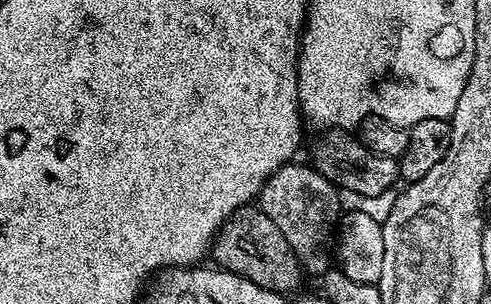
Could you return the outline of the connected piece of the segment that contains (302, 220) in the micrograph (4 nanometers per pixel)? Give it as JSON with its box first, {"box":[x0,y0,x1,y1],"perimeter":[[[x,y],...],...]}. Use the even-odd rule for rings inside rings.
{"box":[259,161,342,277],"perimeter":[[[290,161],[281,167],[270,177],[264,185],[261,186],[259,196],[259,206],[261,210],[267,213],[267,217],[271,217],[271,221],[275,221],[275,225],[279,225],[279,233],[283,233],[283,237],[287,237],[287,245],[291,245],[291,249],[295,253],[295,257],[301,262],[302,272],[309,271],[314,277],[320,277],[330,270],[329,263],[329,247],[331,251],[331,240],[335,235],[335,228],[338,226],[339,216],[342,214],[341,196],[338,188],[325,175],[318,173],[311,165],[305,167],[298,161]]]}

